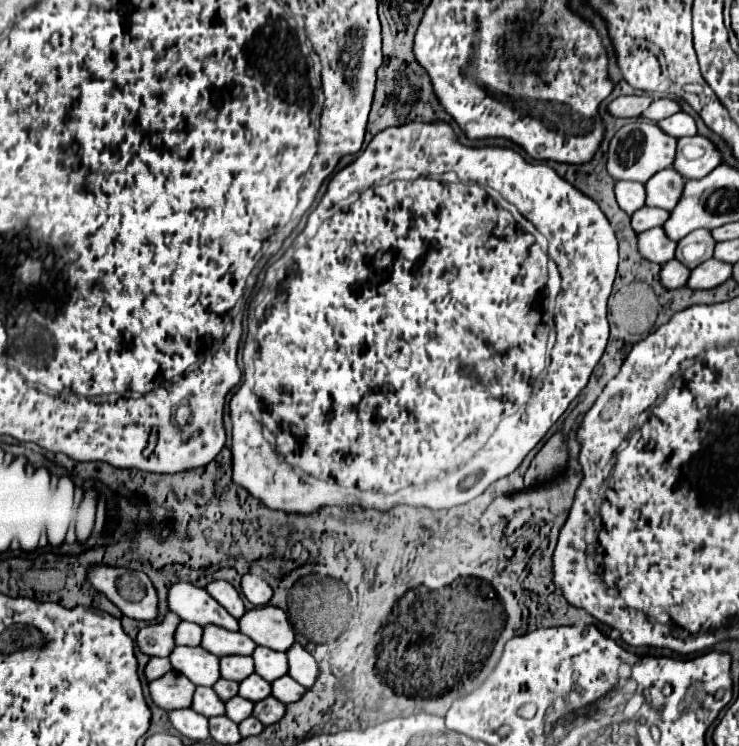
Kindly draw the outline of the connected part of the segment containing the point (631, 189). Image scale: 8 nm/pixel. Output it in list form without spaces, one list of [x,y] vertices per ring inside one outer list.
[[[616,182],[616,200],[624,212],[634,214],[646,206],[646,188],[642,182]]]

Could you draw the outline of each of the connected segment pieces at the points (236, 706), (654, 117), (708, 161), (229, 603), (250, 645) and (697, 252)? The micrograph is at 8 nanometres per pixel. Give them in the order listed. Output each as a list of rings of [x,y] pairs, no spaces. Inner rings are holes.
[[[234,696],[230,702],[226,702],[226,716],[230,720],[234,720],[236,724],[250,718],[252,710],[254,710],[254,702],[250,702],[246,698],[240,698],[240,696]]]
[[[660,98],[660,100],[652,102],[652,106],[646,110],[646,114],[642,114],[642,118],[650,120],[650,122],[658,122],[658,120],[664,120],[664,118],[680,112],[680,110],[682,110],[682,106],[676,100]]]
[[[692,136],[678,140],[678,158],[674,160],[674,168],[688,180],[704,178],[720,164],[722,154],[708,138]]]
[[[216,580],[216,582],[210,582],[210,584],[206,586],[206,590],[208,590],[208,594],[210,594],[214,600],[218,600],[236,620],[240,620],[240,618],[244,616],[244,612],[246,612],[244,602],[242,602],[240,594],[236,592],[236,588],[234,588],[232,584],[228,584],[228,582],[224,582],[224,580]]]
[[[204,626],[202,648],[214,656],[252,656],[256,644],[254,640],[246,638],[242,632],[222,630],[218,626]]]
[[[696,230],[678,242],[676,258],[692,270],[708,258],[712,258],[714,246],[716,246],[716,240],[712,238],[710,230]],[[688,244],[690,244],[689,250],[685,249],[686,246],[688,248]]]

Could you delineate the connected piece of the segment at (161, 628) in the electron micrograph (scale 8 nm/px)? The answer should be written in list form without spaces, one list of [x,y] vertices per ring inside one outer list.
[[[168,612],[164,622],[144,626],[136,638],[140,650],[148,656],[162,656],[162,658],[170,656],[174,646],[176,646],[174,644],[174,632],[176,632],[180,622],[182,622],[182,618],[178,614]]]

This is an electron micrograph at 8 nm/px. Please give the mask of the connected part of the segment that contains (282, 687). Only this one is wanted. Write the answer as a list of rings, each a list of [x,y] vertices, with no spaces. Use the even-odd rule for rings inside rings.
[[[290,676],[278,678],[272,682],[272,696],[284,704],[298,702],[298,698],[302,698],[304,692],[306,692],[306,688],[302,684],[298,684],[296,680],[292,680]]]

